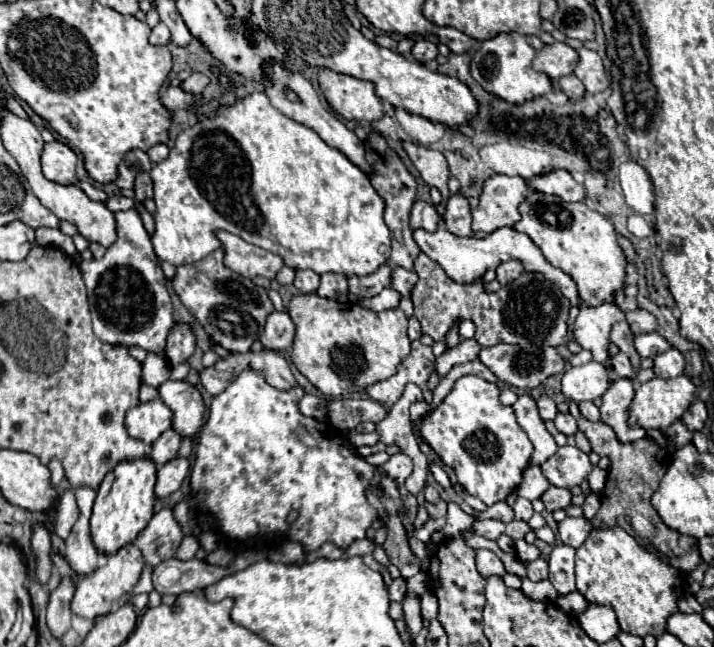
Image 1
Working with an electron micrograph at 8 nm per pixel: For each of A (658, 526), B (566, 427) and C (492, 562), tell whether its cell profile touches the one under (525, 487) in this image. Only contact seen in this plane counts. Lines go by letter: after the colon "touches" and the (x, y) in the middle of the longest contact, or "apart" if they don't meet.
A: apart
B: apart
C: apart

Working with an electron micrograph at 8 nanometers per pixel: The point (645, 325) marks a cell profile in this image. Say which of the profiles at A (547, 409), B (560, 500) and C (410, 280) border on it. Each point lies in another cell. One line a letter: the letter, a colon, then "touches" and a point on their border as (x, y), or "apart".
A: apart
B: apart
C: apart

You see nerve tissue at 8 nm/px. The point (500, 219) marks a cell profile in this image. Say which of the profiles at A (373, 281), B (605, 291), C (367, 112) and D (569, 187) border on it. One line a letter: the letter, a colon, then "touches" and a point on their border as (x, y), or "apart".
A: apart
B: touches (519, 205)
C: apart
D: touches (528, 185)

